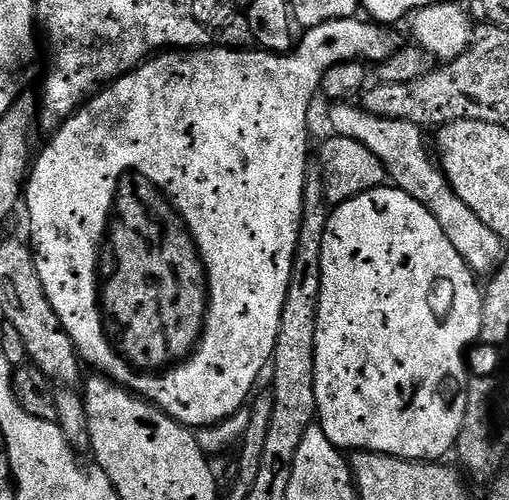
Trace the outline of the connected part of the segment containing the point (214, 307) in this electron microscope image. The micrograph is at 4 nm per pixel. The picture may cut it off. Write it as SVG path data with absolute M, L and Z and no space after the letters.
M359 16L342 18L341 20L326 22L320 26L310 27L304 33L307 35L304 38L302 35L301 41L292 49L290 54L272 54L271 51L262 48L249 50L195 48L190 52L160 53L158 56L144 62L142 66L135 67L134 70L129 71L122 78L115 79L106 88L100 89L90 100L84 102L82 107L76 110L72 117L68 118L58 130L50 135L51 143L40 154L38 151L37 157L30 167L29 177L25 183L25 206L27 202L27 218L31 221L31 238L29 237L31 253L35 255L37 276L41 276L41 284L45 288L45 296L49 296L49 304L53 304L53 312L57 312L65 332L73 340L75 350L78 352L80 359L86 365L88 362L95 369L92 371L98 372L102 377L111 379L112 382L122 386L125 390L131 391L132 394L139 395L144 401L150 402L152 406L159 407L160 410L163 410L170 418L174 418L175 421L181 423L182 426L188 428L215 426L218 422L223 422L225 419L240 413L248 405L249 399L256 389L256 387L254 388L255 381L262 376L263 369L265 369L265 374L269 363L272 361L275 345L277 344L277 336L279 335L281 312L285 308L285 296L289 292L289 280L293 272L293 260L295 259L295 249L297 248L301 216L303 215L303 193L305 192L307 171L309 169L309 163L307 163L307 113L311 110L311 101L314 100L315 94L317 98L317 95L320 93L319 85L325 76L325 72L329 72L329 68L333 68L342 62L378 64L389 60L389 56L393 56L401 48L401 41L399 42L398 36L391 31L394 29L390 25L380 24L374 20L362 22L361 19L362 17Z

